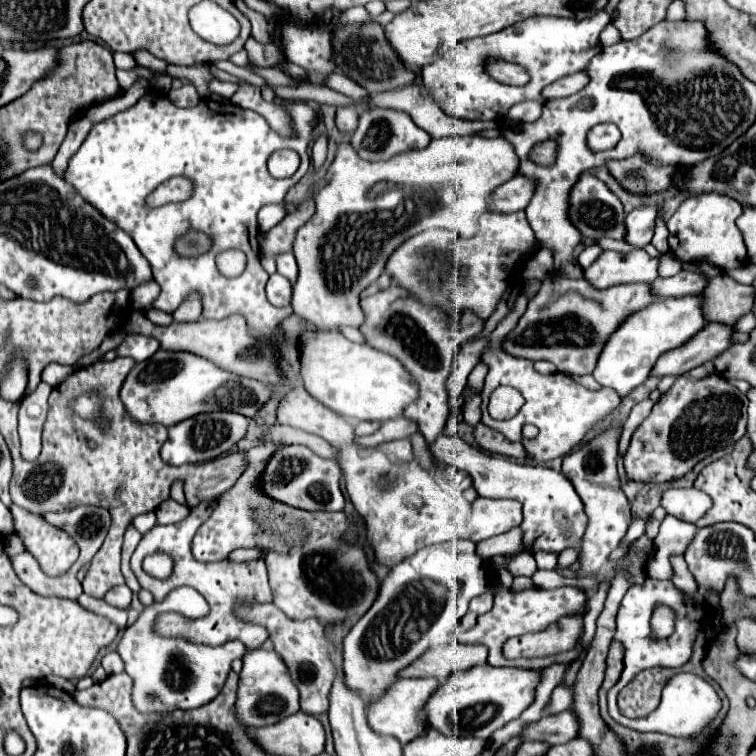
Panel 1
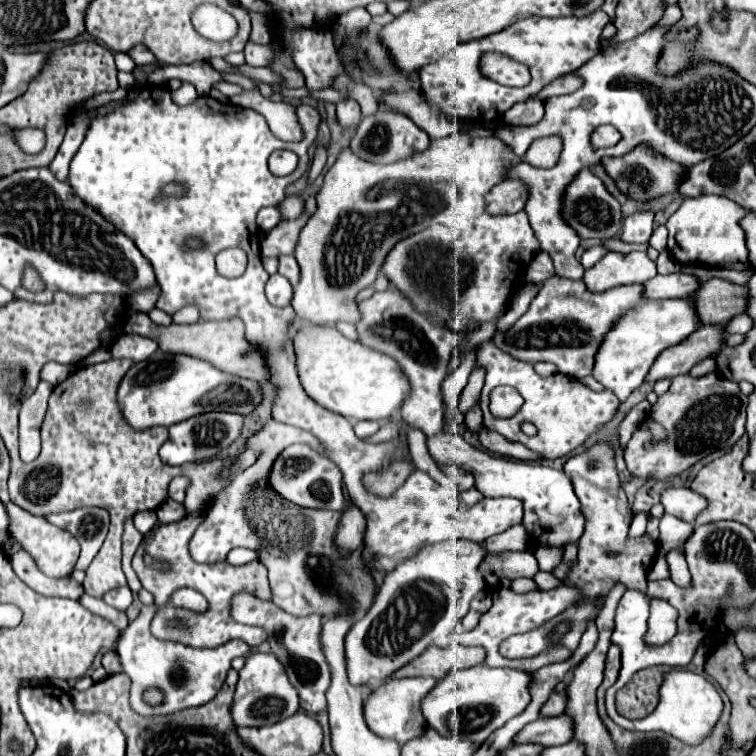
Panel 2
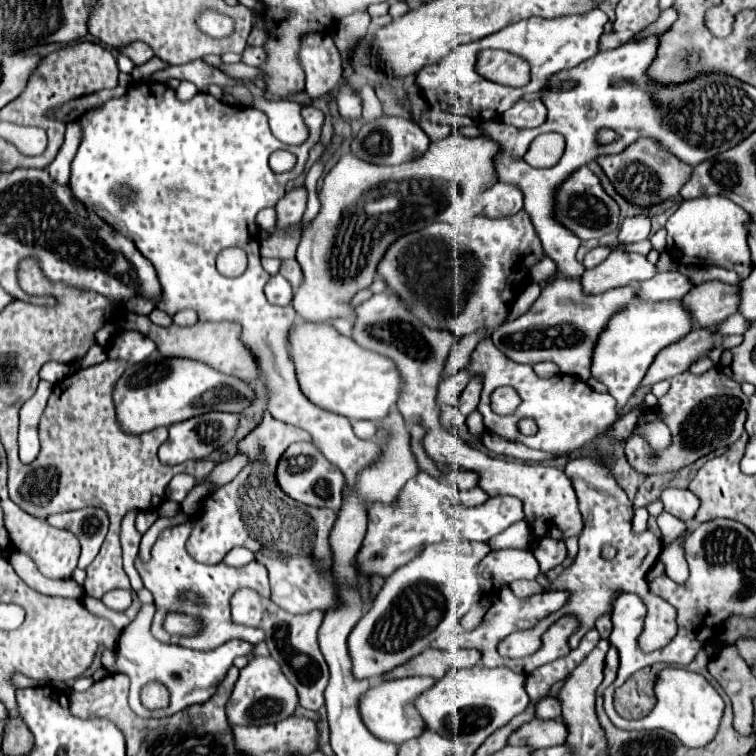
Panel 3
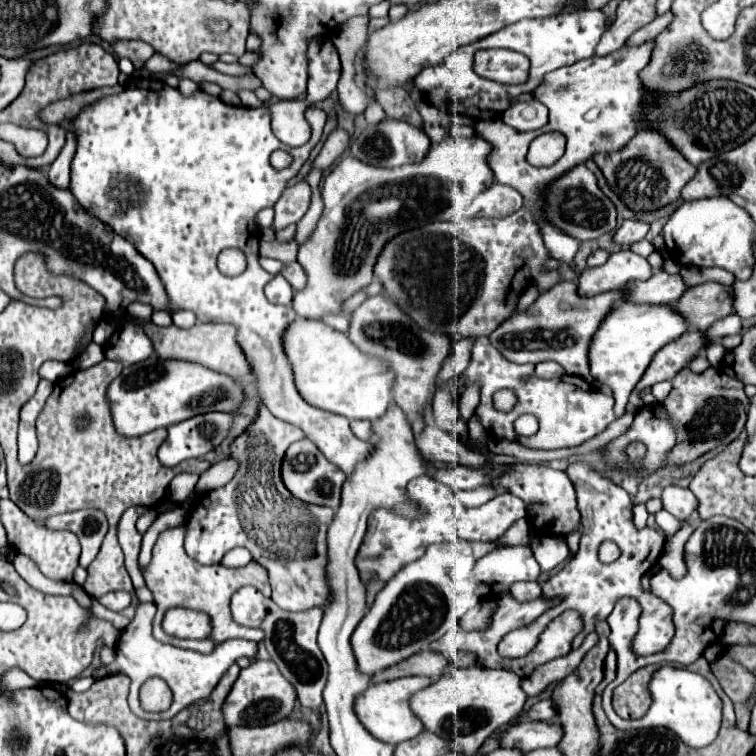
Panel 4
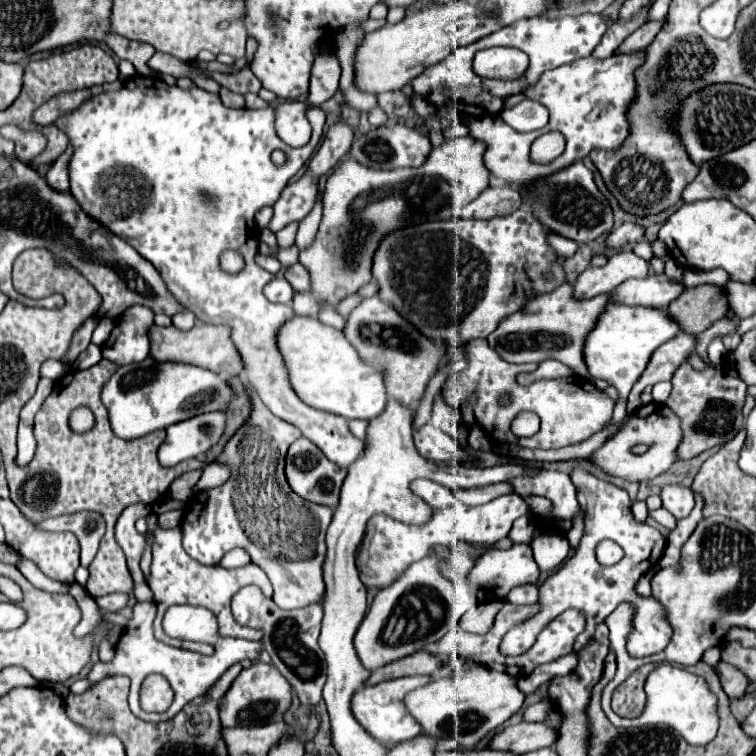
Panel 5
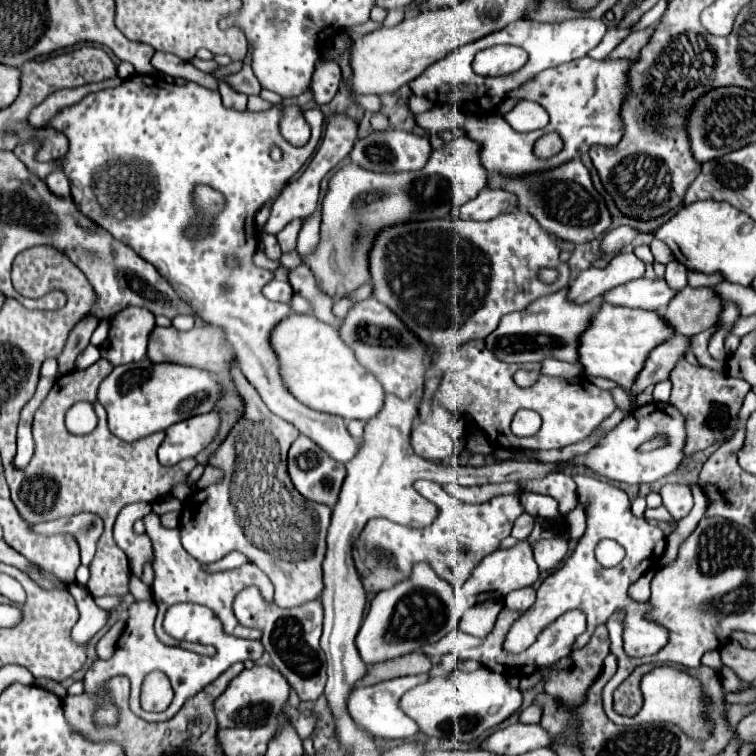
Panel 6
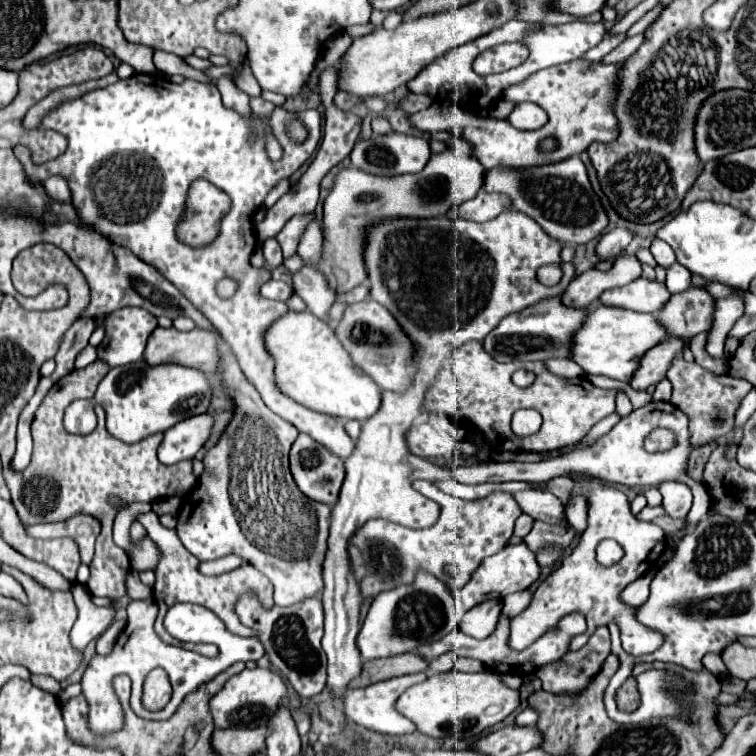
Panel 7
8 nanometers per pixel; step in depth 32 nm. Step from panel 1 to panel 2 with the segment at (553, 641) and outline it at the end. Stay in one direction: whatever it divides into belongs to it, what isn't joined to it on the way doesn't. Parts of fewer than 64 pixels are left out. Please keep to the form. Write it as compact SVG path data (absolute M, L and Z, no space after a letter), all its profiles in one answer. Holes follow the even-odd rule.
M594 444L590 450L568 458L564 464L564 472L574 484L574 492L580 500L580 508L586 518L584 534L578 540L578 558L576 558L574 566L568 570L568 574L562 578L564 586L572 586L572 588L580 590L580 600L576 600L576 604L572 608L566 608L564 614L544 622L540 628L526 632L526 634L514 634L514 636L506 638L500 644L500 654L504 658L536 656L538 652L542 652L548 646L548 634L562 620L570 622L570 632L564 636L564 646L568 650L576 650L584 630L588 628L588 622L598 616L598 610L602 610L608 592L616 584L624 584L628 590L646 592L646 570L650 568L650 564L654 562L654 558L658 554L658 544L648 534L644 534L640 538L628 536L634 514L632 514L632 506L630 506L624 490L620 488L620 480L618 480L616 468L614 468L612 448L608 444ZM610 550L616 552L614 558L608 556Z

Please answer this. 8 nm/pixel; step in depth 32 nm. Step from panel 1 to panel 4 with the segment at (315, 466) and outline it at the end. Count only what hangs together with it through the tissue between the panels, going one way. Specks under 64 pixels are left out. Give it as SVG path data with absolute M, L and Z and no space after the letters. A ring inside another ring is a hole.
M302 438L288 448L282 464L282 476L284 476L284 484L292 494L296 494L296 498L308 504L328 506L332 510L340 506L340 488L346 480L346 474L340 468L336 468L332 462L328 462L326 456L308 438Z

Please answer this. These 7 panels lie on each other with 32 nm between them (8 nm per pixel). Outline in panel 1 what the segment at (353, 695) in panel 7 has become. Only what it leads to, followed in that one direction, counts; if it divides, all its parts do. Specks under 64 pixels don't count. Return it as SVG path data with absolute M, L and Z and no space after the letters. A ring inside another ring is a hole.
M400 678L400 680L396 680L380 696L380 700L372 700L366 706L366 716L368 716L370 728L376 734L394 736L396 740L400 740L400 744L408 744L410 740L424 736L424 732L428 730L428 720L424 716L424 700L428 700L432 690L436 690L438 686L440 686L440 682L436 678Z

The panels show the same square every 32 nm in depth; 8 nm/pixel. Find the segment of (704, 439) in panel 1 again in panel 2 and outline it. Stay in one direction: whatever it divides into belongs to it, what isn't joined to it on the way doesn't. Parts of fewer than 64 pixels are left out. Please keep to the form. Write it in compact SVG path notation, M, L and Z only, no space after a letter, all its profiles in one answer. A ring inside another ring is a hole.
M718 370L702 378L694 378L690 374L674 376L670 390L652 406L652 416L664 424L670 436L664 444L652 444L652 440L648 440L648 432L638 428L624 450L628 470L640 478L666 478L670 474L684 472L694 462L708 456L712 448L722 450L730 444L730 438L740 438L746 432L746 406L748 396L740 392L736 382L728 380Z

